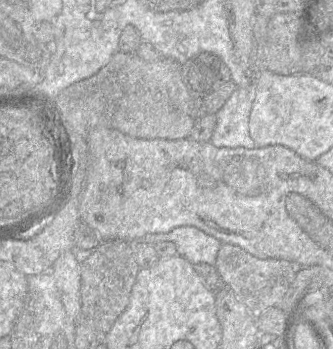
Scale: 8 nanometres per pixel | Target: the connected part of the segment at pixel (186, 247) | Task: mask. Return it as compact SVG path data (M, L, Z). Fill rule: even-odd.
M193 226L177 227L167 233L147 234L130 243L155 245L161 241L173 242L177 248L177 255L182 256L192 265L206 263L214 267L222 245L215 237Z

